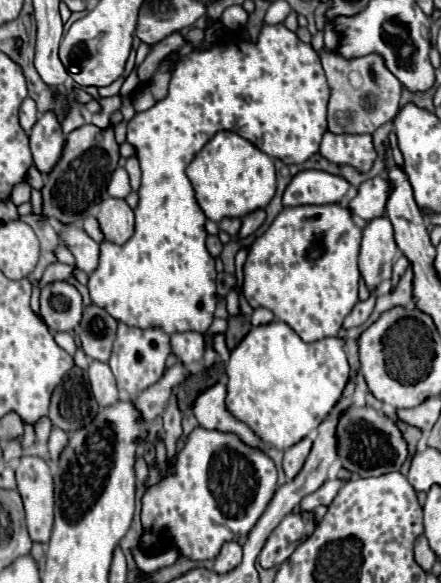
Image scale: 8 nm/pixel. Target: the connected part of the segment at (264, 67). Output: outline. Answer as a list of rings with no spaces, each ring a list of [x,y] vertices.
[[[278,23],[278,25],[262,25],[260,33],[258,33],[258,39],[252,41],[252,39],[244,39],[240,33],[234,33],[234,31],[228,31],[228,33],[220,33],[218,41],[210,47],[210,49],[194,49],[192,53],[180,57],[174,65],[174,71],[172,71],[172,79],[170,79],[170,85],[168,85],[168,95],[160,101],[156,101],[154,107],[142,111],[142,113],[136,113],[132,117],[132,121],[128,123],[128,143],[134,145],[136,149],[136,155],[138,155],[138,161],[140,161],[140,169],[142,169],[142,185],[140,185],[140,203],[138,207],[134,209],[134,215],[136,215],[136,229],[134,229],[134,235],[124,243],[124,245],[116,245],[116,243],[110,243],[110,241],[102,241],[100,243],[100,263],[98,267],[88,275],[88,291],[90,291],[90,299],[92,303],[96,303],[98,307],[106,309],[116,321],[120,323],[126,323],[126,325],[132,325],[132,327],[160,327],[164,329],[164,333],[172,335],[174,329],[178,333],[184,333],[184,331],[198,331],[198,333],[206,333],[212,319],[214,319],[214,309],[216,309],[216,269],[214,269],[214,257],[208,253],[204,241],[208,237],[206,229],[204,229],[204,213],[202,209],[198,207],[196,203],[196,197],[194,197],[194,189],[192,189],[192,183],[190,179],[186,177],[186,167],[188,163],[194,159],[194,155],[216,135],[216,131],[234,131],[234,133],[240,133],[244,139],[252,141],[252,145],[256,145],[260,151],[264,151],[266,155],[274,157],[274,159],[282,159],[284,163],[304,163],[308,157],[312,157],[318,147],[320,147],[320,141],[322,141],[322,135],[328,127],[328,121],[326,121],[326,111],[328,111],[328,83],[326,83],[326,77],[324,77],[324,69],[320,65],[320,55],[312,49],[310,43],[304,43],[296,37],[296,33],[288,31],[284,27],[284,23]]]

